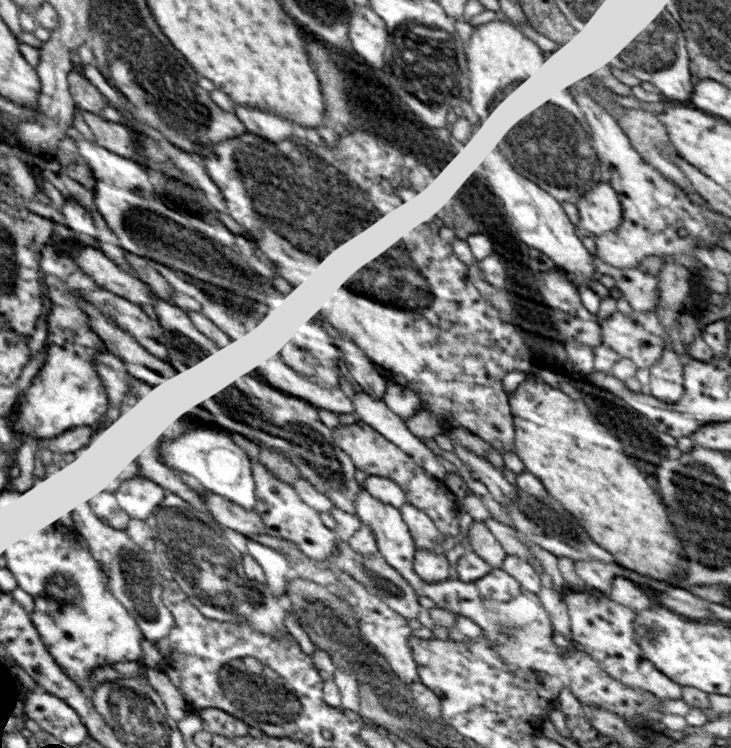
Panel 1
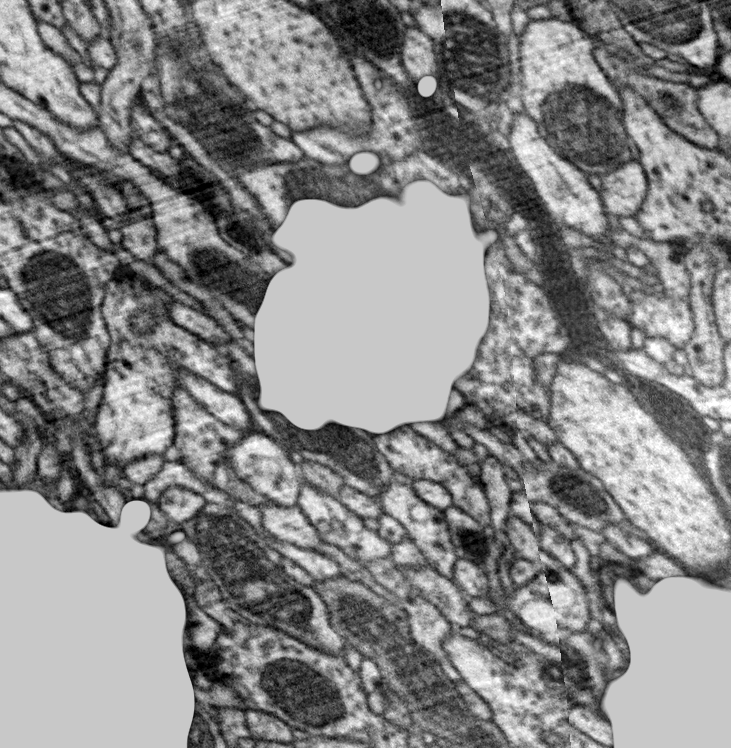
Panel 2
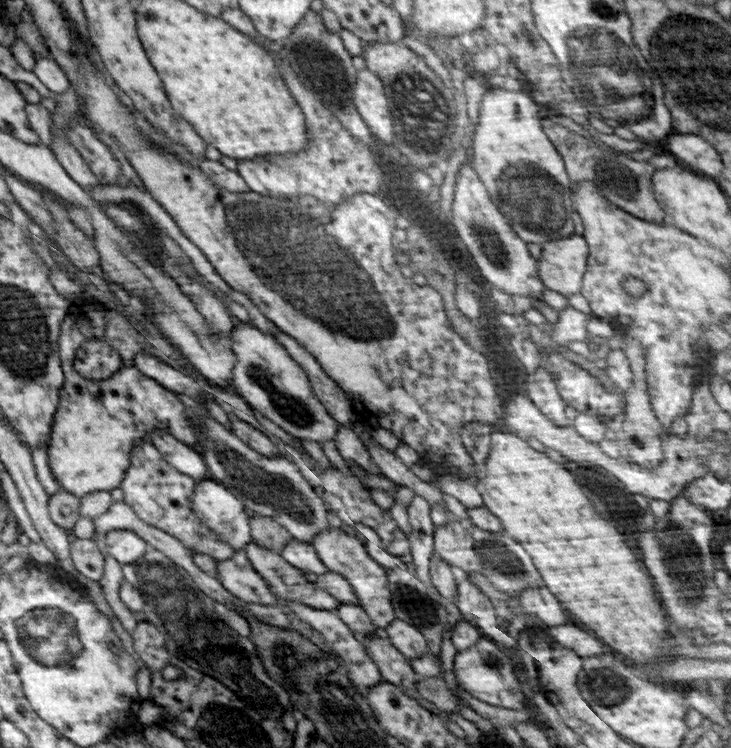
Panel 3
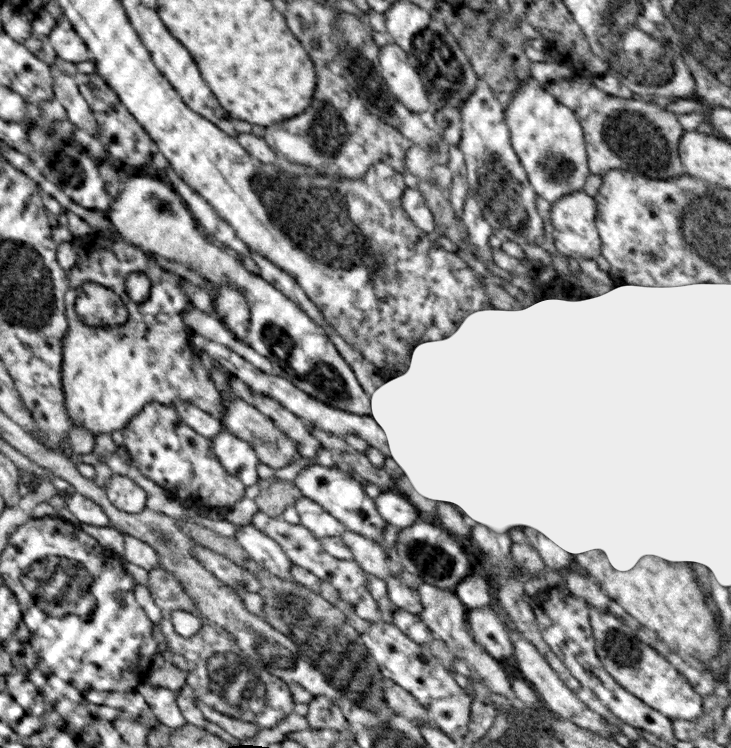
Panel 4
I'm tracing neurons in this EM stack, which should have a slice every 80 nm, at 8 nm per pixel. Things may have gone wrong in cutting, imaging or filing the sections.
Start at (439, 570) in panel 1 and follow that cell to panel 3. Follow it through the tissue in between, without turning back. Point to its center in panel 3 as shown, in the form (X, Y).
(406, 638)

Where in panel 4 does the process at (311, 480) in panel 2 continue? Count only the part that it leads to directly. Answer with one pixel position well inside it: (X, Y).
(276, 496)

